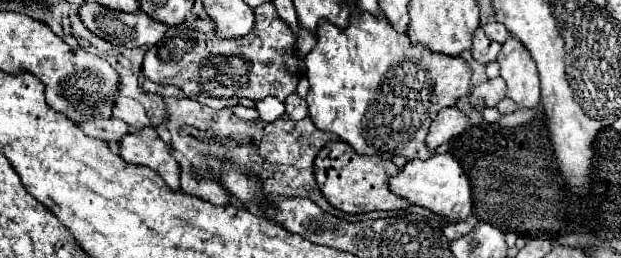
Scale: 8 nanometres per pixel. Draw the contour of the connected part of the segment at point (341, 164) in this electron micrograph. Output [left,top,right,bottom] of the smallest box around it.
[315,142,407,214]

